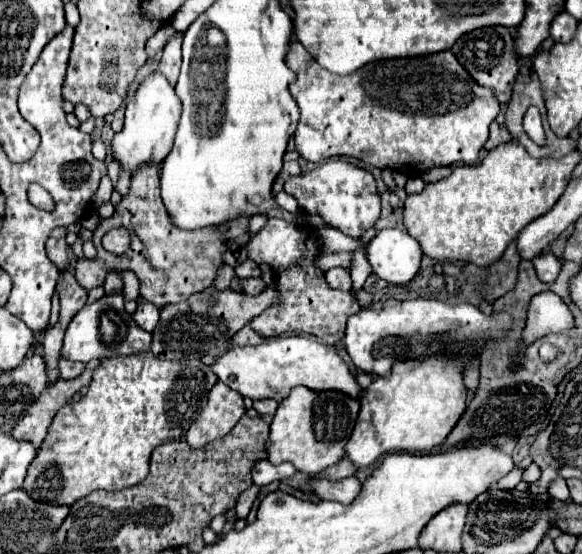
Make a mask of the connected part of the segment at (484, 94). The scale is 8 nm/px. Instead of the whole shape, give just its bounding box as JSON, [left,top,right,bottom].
[286,42,500,176]

